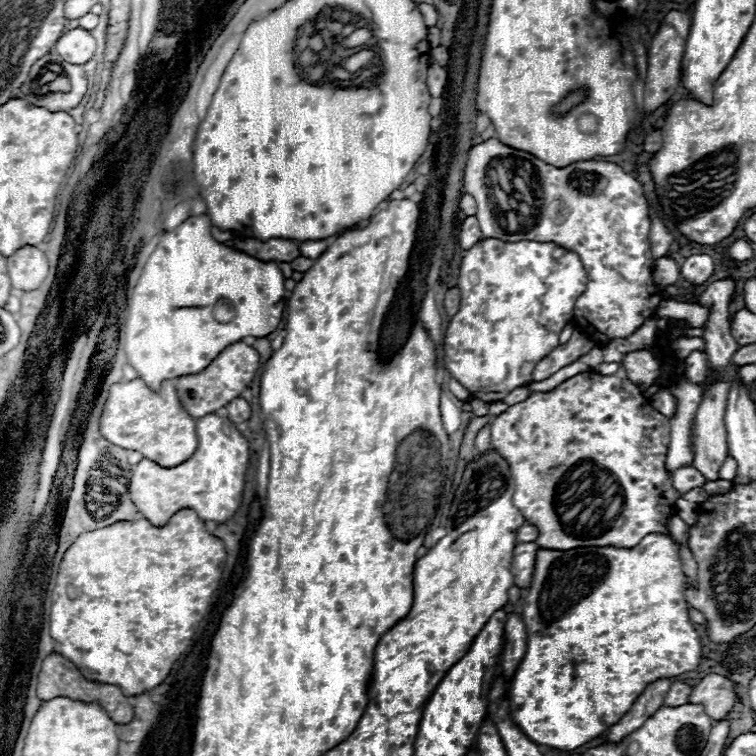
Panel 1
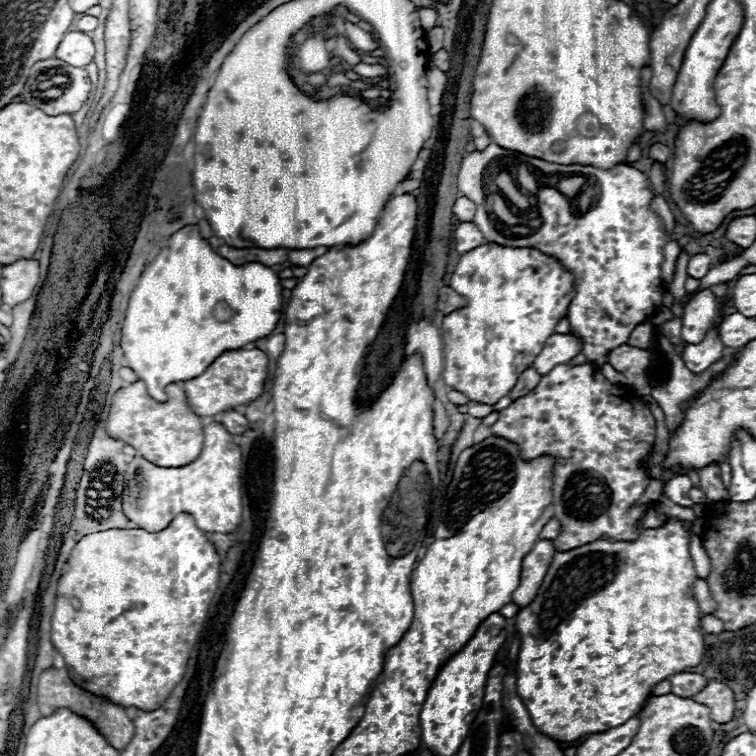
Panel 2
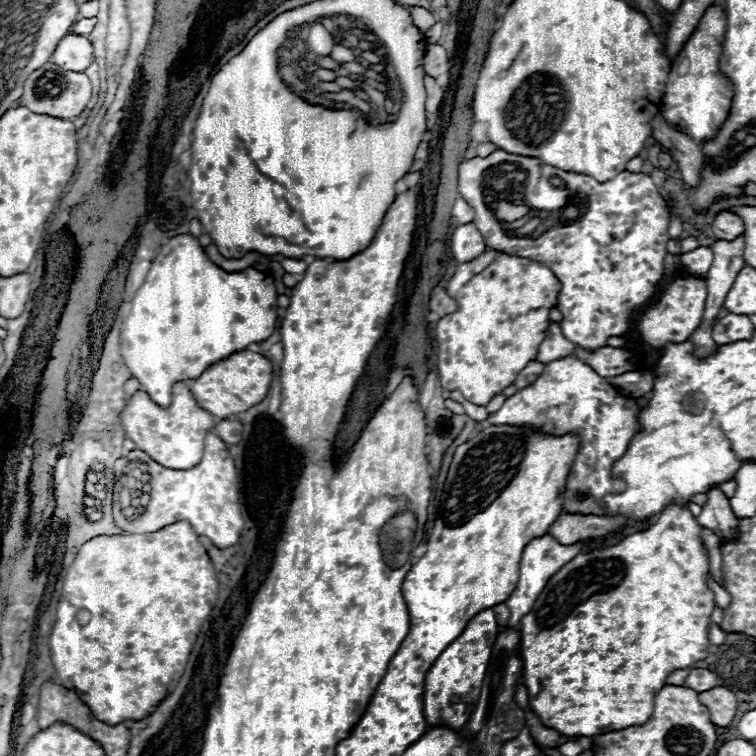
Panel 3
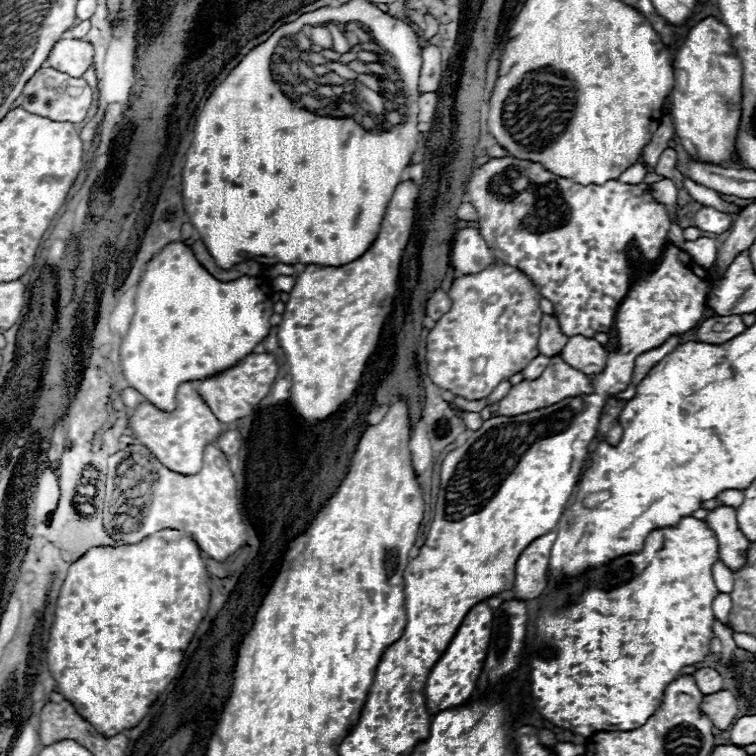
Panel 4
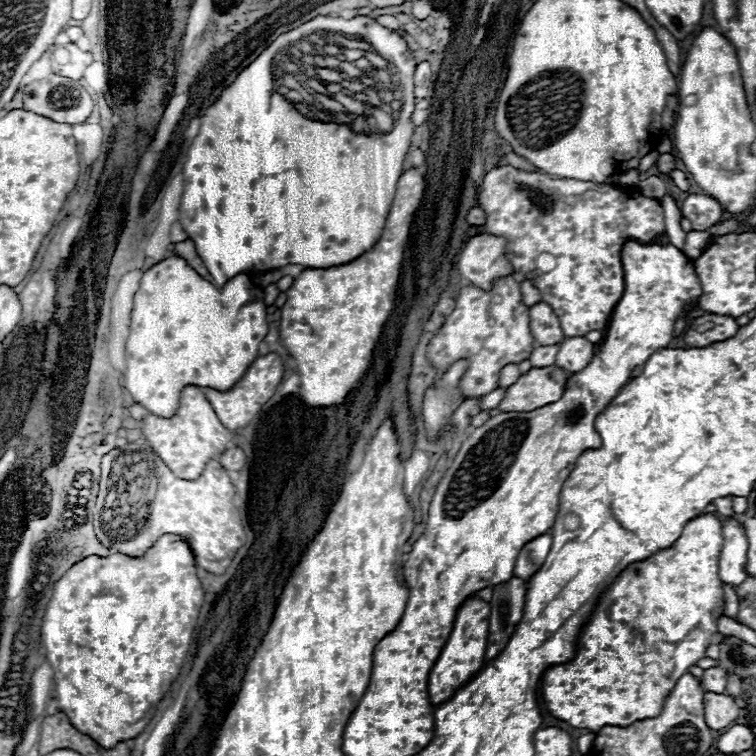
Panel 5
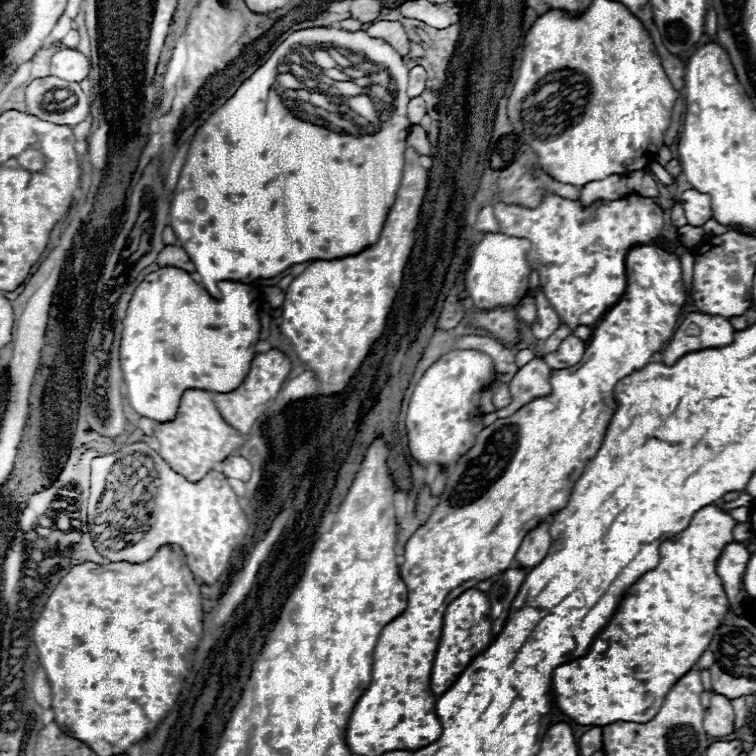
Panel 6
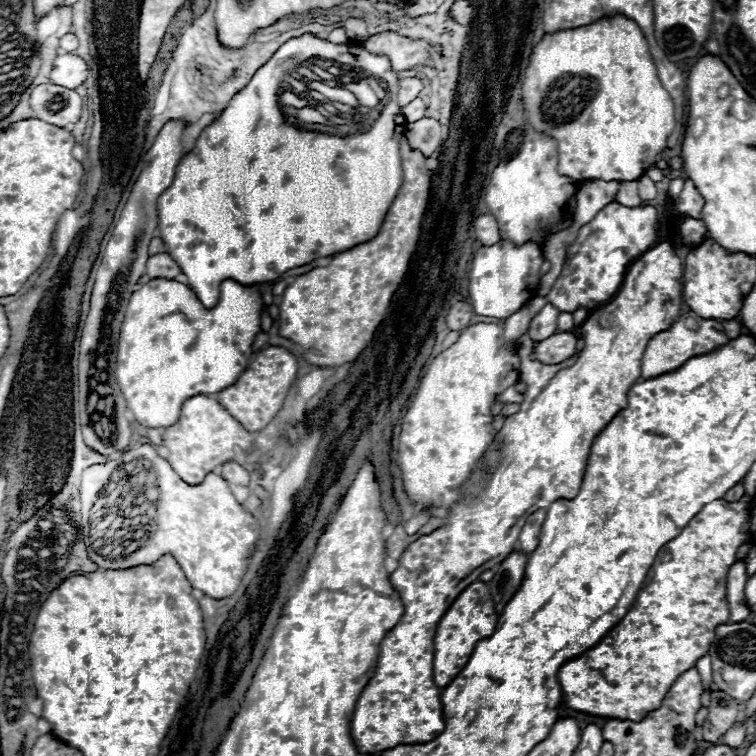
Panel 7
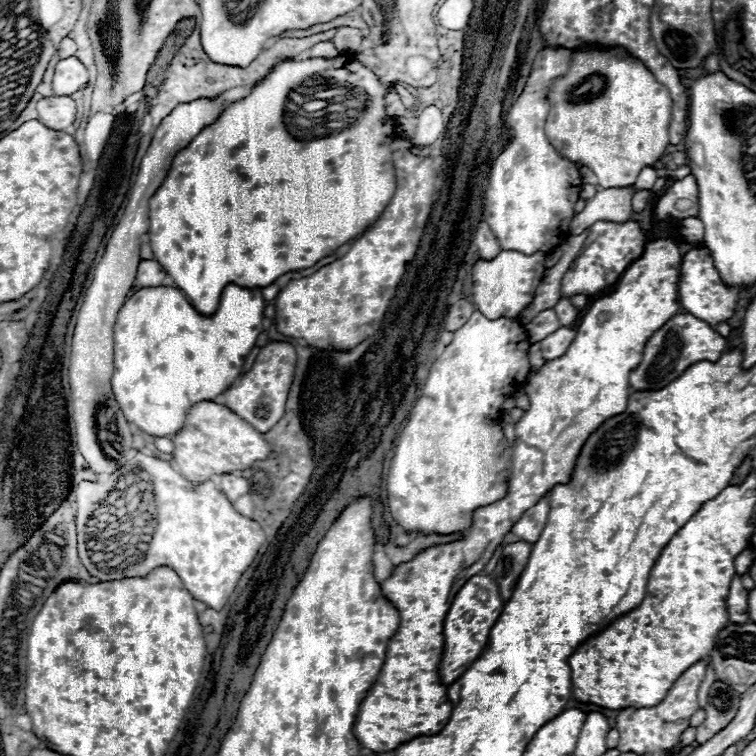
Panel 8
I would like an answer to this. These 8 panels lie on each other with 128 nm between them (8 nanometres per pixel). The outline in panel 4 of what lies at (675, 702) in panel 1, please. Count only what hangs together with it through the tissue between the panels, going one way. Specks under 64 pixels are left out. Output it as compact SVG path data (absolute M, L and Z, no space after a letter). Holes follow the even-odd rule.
M700 668L694 672L694 680L700 688L702 694L712 694L722 690L722 676L718 676L718 672L714 672L714 668ZM716 674L716 676L714 676Z

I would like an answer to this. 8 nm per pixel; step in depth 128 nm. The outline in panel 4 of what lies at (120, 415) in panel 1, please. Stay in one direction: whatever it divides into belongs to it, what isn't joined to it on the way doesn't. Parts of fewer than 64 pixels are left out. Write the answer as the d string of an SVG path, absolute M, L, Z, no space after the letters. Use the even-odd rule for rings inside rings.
M184 382L176 392L176 408L172 412L158 410L148 400L140 402L130 416L130 430L138 436L140 444L146 446L166 468L178 474L194 474L202 468L202 454L206 444L214 442L222 434L224 424L216 420L206 402L198 396L194 382Z

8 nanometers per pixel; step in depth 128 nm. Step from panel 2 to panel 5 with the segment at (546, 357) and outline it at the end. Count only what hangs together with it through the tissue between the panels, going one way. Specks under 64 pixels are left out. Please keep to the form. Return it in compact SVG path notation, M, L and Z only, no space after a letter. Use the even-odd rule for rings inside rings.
M546 302L534 304L530 308L530 328L532 328L534 340L540 346L552 346L564 340L560 320Z

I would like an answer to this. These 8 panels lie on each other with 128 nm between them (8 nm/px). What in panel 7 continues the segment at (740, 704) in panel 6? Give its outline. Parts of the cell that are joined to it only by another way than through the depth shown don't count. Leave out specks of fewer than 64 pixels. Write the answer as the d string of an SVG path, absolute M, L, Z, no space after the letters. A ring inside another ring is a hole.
M736 720L736 722L728 728L726 736L722 736L722 742L724 742L726 746L730 746L730 748L736 748L736 746L740 746L740 744L744 742L744 738L746 738L746 724Z

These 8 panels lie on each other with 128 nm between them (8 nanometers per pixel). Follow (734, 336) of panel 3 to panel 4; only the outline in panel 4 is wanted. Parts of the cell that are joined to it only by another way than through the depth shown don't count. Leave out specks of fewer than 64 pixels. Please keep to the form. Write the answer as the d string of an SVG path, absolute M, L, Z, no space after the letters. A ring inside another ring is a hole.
M714 316L698 326L698 338L706 344L724 344L746 330L742 316Z

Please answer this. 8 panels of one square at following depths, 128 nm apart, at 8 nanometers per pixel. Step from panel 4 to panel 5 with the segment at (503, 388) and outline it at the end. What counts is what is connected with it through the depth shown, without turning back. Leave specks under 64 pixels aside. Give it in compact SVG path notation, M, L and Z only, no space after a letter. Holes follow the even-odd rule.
M508 364L504 370L502 370L502 376L500 376L500 382L498 382L498 386L500 388L510 388L516 380L520 378L520 372L518 372L518 366L516 364Z

